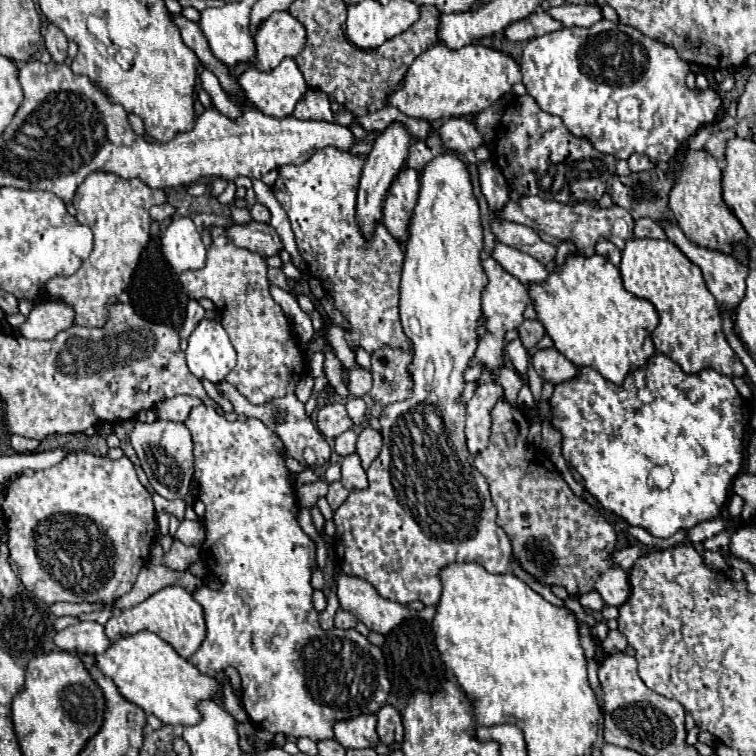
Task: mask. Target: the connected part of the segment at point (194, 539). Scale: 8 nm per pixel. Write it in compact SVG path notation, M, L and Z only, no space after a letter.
M182 520L178 530L172 534L174 540L180 540L186 546L200 546L204 542L204 526L200 522Z

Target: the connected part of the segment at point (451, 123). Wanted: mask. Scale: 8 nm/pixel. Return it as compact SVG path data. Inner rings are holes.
M450 118L440 128L440 138L448 150L466 154L484 144L482 134L476 130L474 122L468 118Z

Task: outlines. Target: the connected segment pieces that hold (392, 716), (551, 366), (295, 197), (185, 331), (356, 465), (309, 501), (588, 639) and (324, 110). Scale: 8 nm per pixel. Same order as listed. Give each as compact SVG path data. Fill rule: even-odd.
M386 704L386 706L380 708L380 712L376 716L378 716L378 724L376 724L378 738L386 746L396 744L396 742L402 742L404 728L402 728L402 716L400 716L400 712L394 706Z
M556 348L536 350L532 356L532 366L540 374L542 380L548 380L552 384L566 382L578 372L578 366L568 362L566 356L560 354Z
M322 148L300 166L278 168L278 178L272 186L276 200L290 218L298 250L306 260L310 272L322 280L324 290L334 298L336 308L348 318L352 330L346 332L346 340L352 348L362 346L366 352L374 352L382 346L410 348L410 342L400 326L398 318L398 284L402 276L404 253L402 246L392 238L392 234L380 224L372 240L364 240L356 222L356 190L360 172L364 166L362 156L342 152L338 148Z
M190 300L186 310L188 310L188 314L186 314L184 326L182 326L182 330L180 330L180 338L184 338L184 340L194 332L194 328L198 326L198 322L204 318L204 308L202 308L196 300Z
M350 454L350 456L344 456L340 460L340 482L346 490L354 490L354 488L366 488L368 486L368 480L366 480L366 472L364 468L360 466L360 458L358 454Z
M318 480L318 482L314 482L314 484L302 484L302 486L298 486L298 488L296 488L296 498L298 498L298 504L300 504L300 506L310 508L310 506L314 506L314 504L318 502L318 498L322 498L326 492L328 492L328 486L326 486L322 480Z
M580 626L580 644L582 644L582 650L584 650L586 660L590 662L594 658L594 650L596 650L594 638L590 634L590 626Z
M310 88L306 96L302 96L302 100L296 104L292 114L300 120L326 120L326 122L338 122L342 126L348 126L354 118L348 112L334 114L328 96L324 92L318 92L316 88Z

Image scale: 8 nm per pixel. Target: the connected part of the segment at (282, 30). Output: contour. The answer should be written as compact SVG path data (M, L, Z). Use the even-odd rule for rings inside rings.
M274 12L258 26L254 40L258 52L256 66L260 70L274 70L282 58L294 58L302 50L306 30L290 12Z

